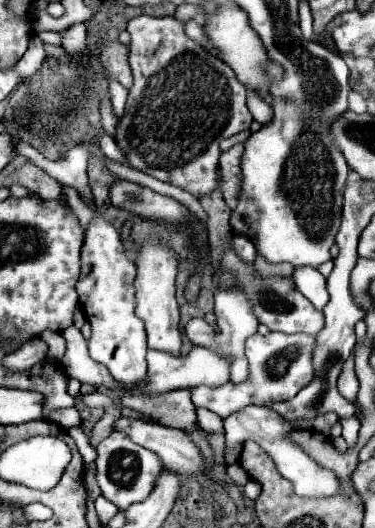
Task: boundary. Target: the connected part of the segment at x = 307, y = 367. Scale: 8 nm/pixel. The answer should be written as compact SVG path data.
M269 332L267 336L253 334L245 342L245 356L249 360L249 378L241 384L227 382L219 388L197 386L191 388L191 400L197 408L207 408L221 418L227 418L235 410L241 410L247 404L263 404L263 402L283 402L293 398L307 382L313 378L313 350L315 336L311 334L283 334Z

